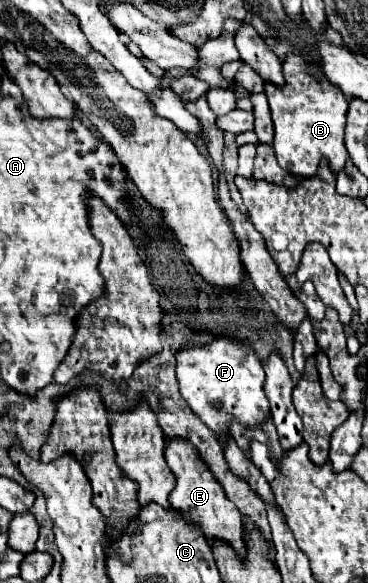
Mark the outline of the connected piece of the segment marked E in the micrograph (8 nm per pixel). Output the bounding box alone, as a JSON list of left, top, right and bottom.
[165,437,245,553]

